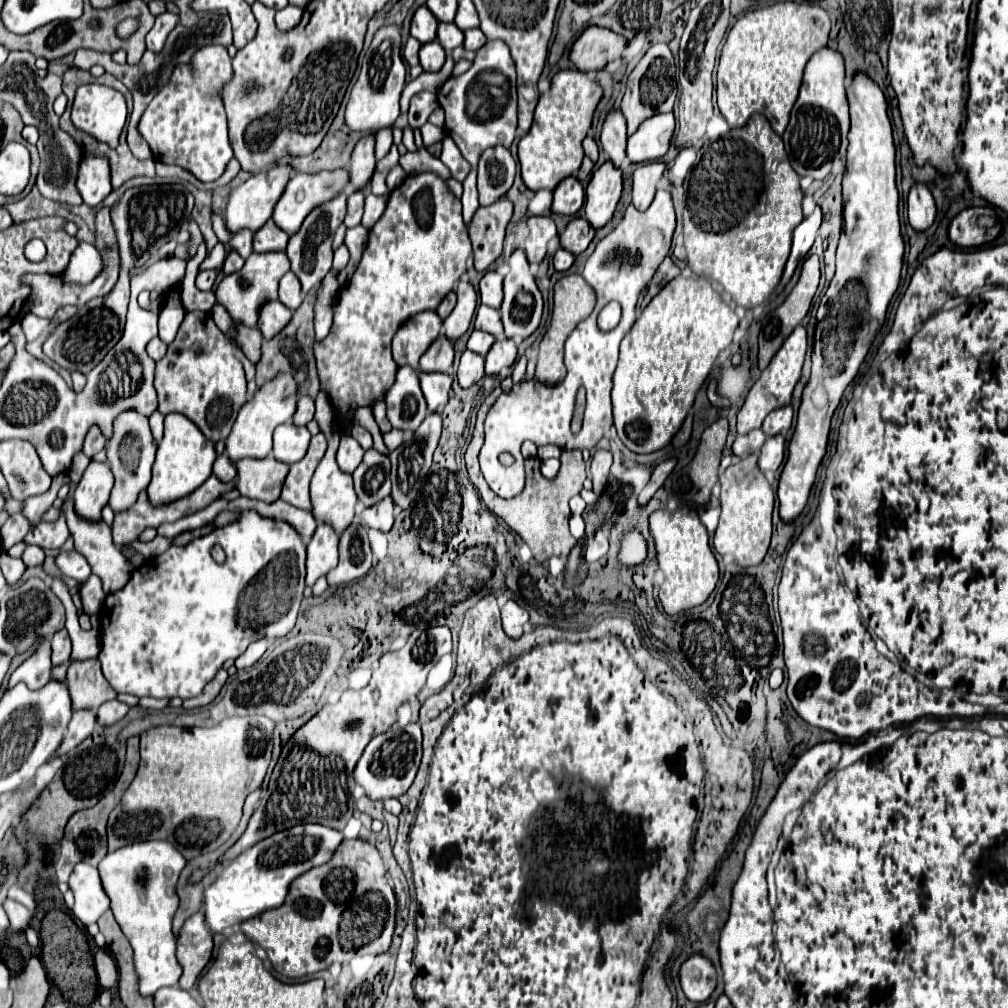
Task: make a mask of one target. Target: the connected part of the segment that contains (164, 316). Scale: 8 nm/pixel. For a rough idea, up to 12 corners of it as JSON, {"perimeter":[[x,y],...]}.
{"perimeter":[[179,291],[159,313],[159,337],[170,344],[185,317]]}

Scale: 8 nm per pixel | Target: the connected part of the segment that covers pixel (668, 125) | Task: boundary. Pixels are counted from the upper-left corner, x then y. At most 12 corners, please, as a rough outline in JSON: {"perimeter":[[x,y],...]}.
{"perimeter":[[657,113],[629,137],[633,163],[661,159],[671,145],[673,113]]}

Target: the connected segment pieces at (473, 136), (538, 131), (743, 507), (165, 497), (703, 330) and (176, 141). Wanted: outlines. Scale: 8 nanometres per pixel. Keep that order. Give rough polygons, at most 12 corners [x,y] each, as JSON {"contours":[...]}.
{"contours":[[[503,41],[437,93],[445,133],[471,171],[463,219],[477,201],[485,149],[511,147],[517,73]],[[563,69],[519,141],[527,189],[575,175],[601,87]],[[751,453],[719,477],[715,551],[759,565],[777,471]],[[181,413],[147,487],[153,507],[191,495],[211,475],[215,447]],[[675,277],[621,341],[613,419],[663,449],[739,317]],[[221,45],[177,65],[141,117],[157,161],[205,183],[233,157]]]}

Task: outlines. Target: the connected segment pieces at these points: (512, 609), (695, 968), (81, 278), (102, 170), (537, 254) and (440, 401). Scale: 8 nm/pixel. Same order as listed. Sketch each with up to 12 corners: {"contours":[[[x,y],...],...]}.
{"contours":[[[515,601],[501,607],[503,629],[511,639],[523,635],[529,613]],[[689,957],[681,967],[687,999],[707,1001],[717,985],[709,959]],[[79,243],[63,281],[87,285],[105,269],[101,253]],[[85,153],[77,191],[97,207],[111,193],[107,158]],[[529,217],[525,255],[537,265],[557,235],[551,217]],[[419,373],[431,413],[449,401],[453,379],[447,373]]]}

